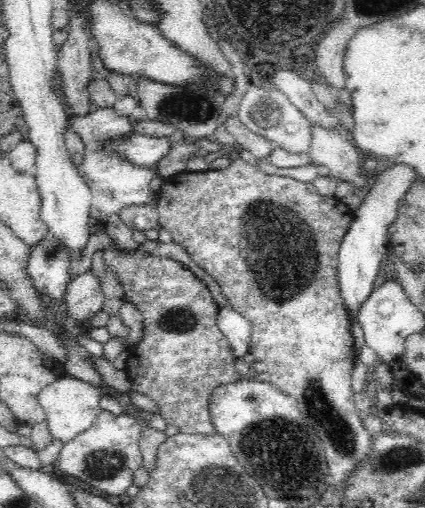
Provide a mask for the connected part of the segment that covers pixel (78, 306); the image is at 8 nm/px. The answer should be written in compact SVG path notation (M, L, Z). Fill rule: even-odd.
M90 269L67 284L63 314L81 324L101 311L103 304L104 295L99 278Z

